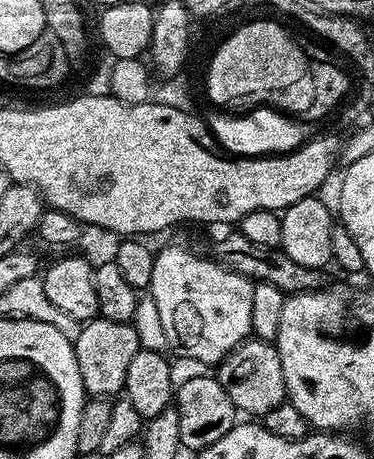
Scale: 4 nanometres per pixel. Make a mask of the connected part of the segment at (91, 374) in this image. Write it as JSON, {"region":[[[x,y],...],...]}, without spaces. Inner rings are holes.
{"region":[[[100,315],[82,324],[79,337],[72,343],[79,363],[79,375],[83,375],[83,387],[89,397],[109,399],[114,396],[112,393],[120,394],[124,390],[127,367],[143,347],[135,326],[128,321],[112,321]]]}

